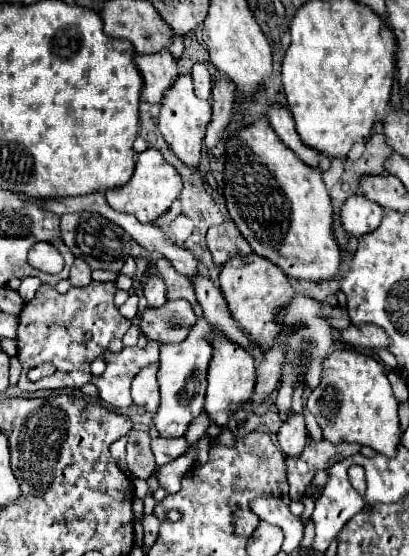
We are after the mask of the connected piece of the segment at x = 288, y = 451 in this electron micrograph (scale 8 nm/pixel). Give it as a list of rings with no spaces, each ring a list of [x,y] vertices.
[[[301,414],[287,416],[277,432],[277,444],[285,456],[297,456],[307,446],[307,432]]]

